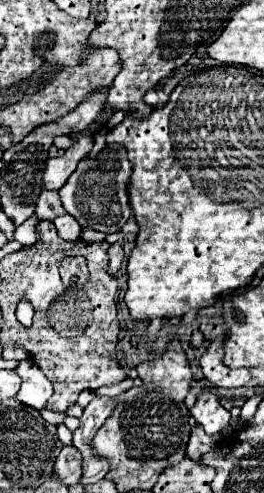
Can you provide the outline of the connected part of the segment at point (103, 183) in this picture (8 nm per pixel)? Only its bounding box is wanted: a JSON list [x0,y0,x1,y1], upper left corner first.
[60,150,132,232]

